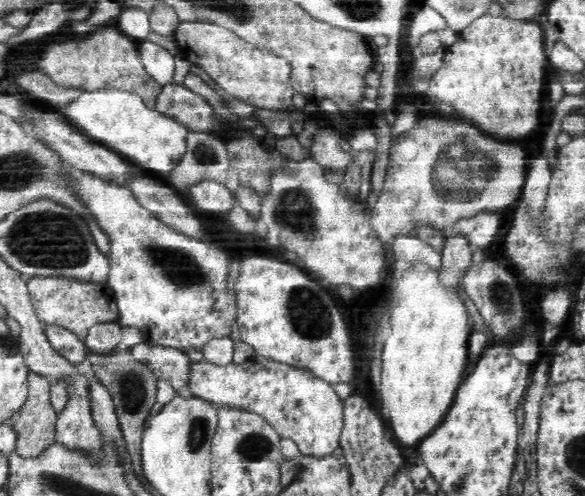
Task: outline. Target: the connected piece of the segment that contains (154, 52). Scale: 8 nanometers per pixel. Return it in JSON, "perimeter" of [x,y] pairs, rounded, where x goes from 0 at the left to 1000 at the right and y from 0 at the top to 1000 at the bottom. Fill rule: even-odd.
{"perimeter":[[[250,79],[239,87],[238,113],[248,143],[274,171],[296,169],[301,133],[294,105]]]}

